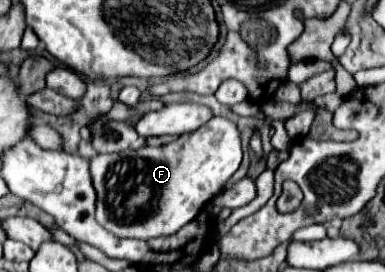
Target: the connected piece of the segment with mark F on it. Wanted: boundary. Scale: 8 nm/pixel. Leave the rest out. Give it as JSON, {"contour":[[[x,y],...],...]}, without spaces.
{"contour":[[[221,116],[211,118],[199,130],[181,134],[171,144],[159,148],[143,146],[139,150],[97,154],[91,160],[91,176],[97,192],[97,212],[95,212],[97,222],[105,230],[121,238],[149,240],[149,238],[177,234],[177,230],[181,230],[187,222],[195,220],[197,214],[209,204],[209,200],[215,198],[225,188],[229,178],[237,172],[241,160],[243,160],[243,150],[241,150],[239,126],[233,120]]]}

